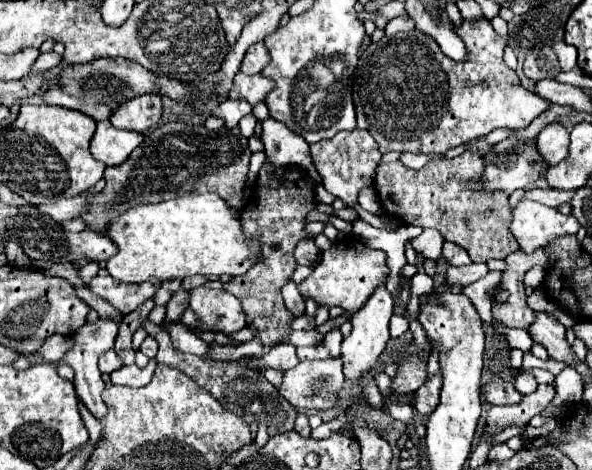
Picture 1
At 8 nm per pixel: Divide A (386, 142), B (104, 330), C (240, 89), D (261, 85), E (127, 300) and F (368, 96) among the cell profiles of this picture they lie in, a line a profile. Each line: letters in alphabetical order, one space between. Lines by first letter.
A F
B
C D
E

